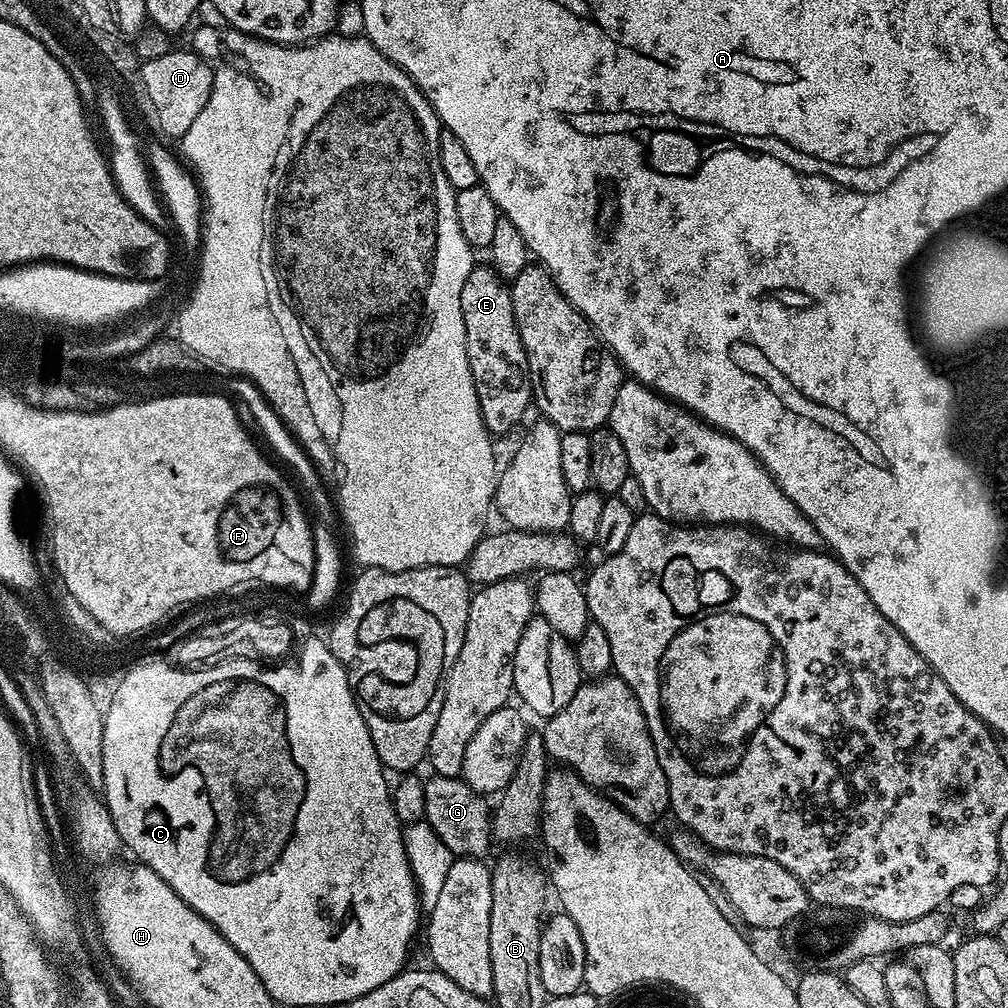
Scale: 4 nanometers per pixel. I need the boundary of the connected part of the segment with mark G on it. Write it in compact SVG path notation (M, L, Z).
M433 775L425 783L426 810L424 820L433 828L438 838L456 858L487 857L488 847L493 847L492 812L481 793L475 792L463 779Z

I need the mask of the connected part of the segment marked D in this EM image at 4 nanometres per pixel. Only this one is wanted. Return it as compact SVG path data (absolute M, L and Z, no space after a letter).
M173 50L162 54L162 58L143 61L139 65L139 83L156 111L161 130L168 136L182 138L210 98L212 65L199 52Z

